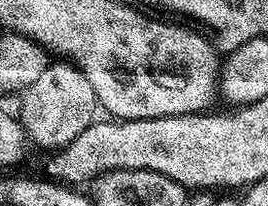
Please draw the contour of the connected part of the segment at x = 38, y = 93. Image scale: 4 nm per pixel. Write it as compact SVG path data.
M52 61L47 70L43 70L39 82L34 81L31 86L33 90L26 96L27 102L19 102L19 121L32 143L48 150L60 149L94 122L99 105L91 82L70 61Z

